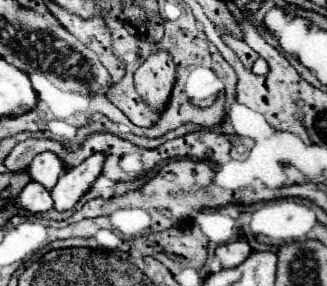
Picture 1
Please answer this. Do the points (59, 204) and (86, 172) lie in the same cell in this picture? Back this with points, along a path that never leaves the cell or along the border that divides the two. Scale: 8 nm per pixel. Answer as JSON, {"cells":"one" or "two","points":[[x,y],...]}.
{"cells":"one","points":[[76,189]]}

